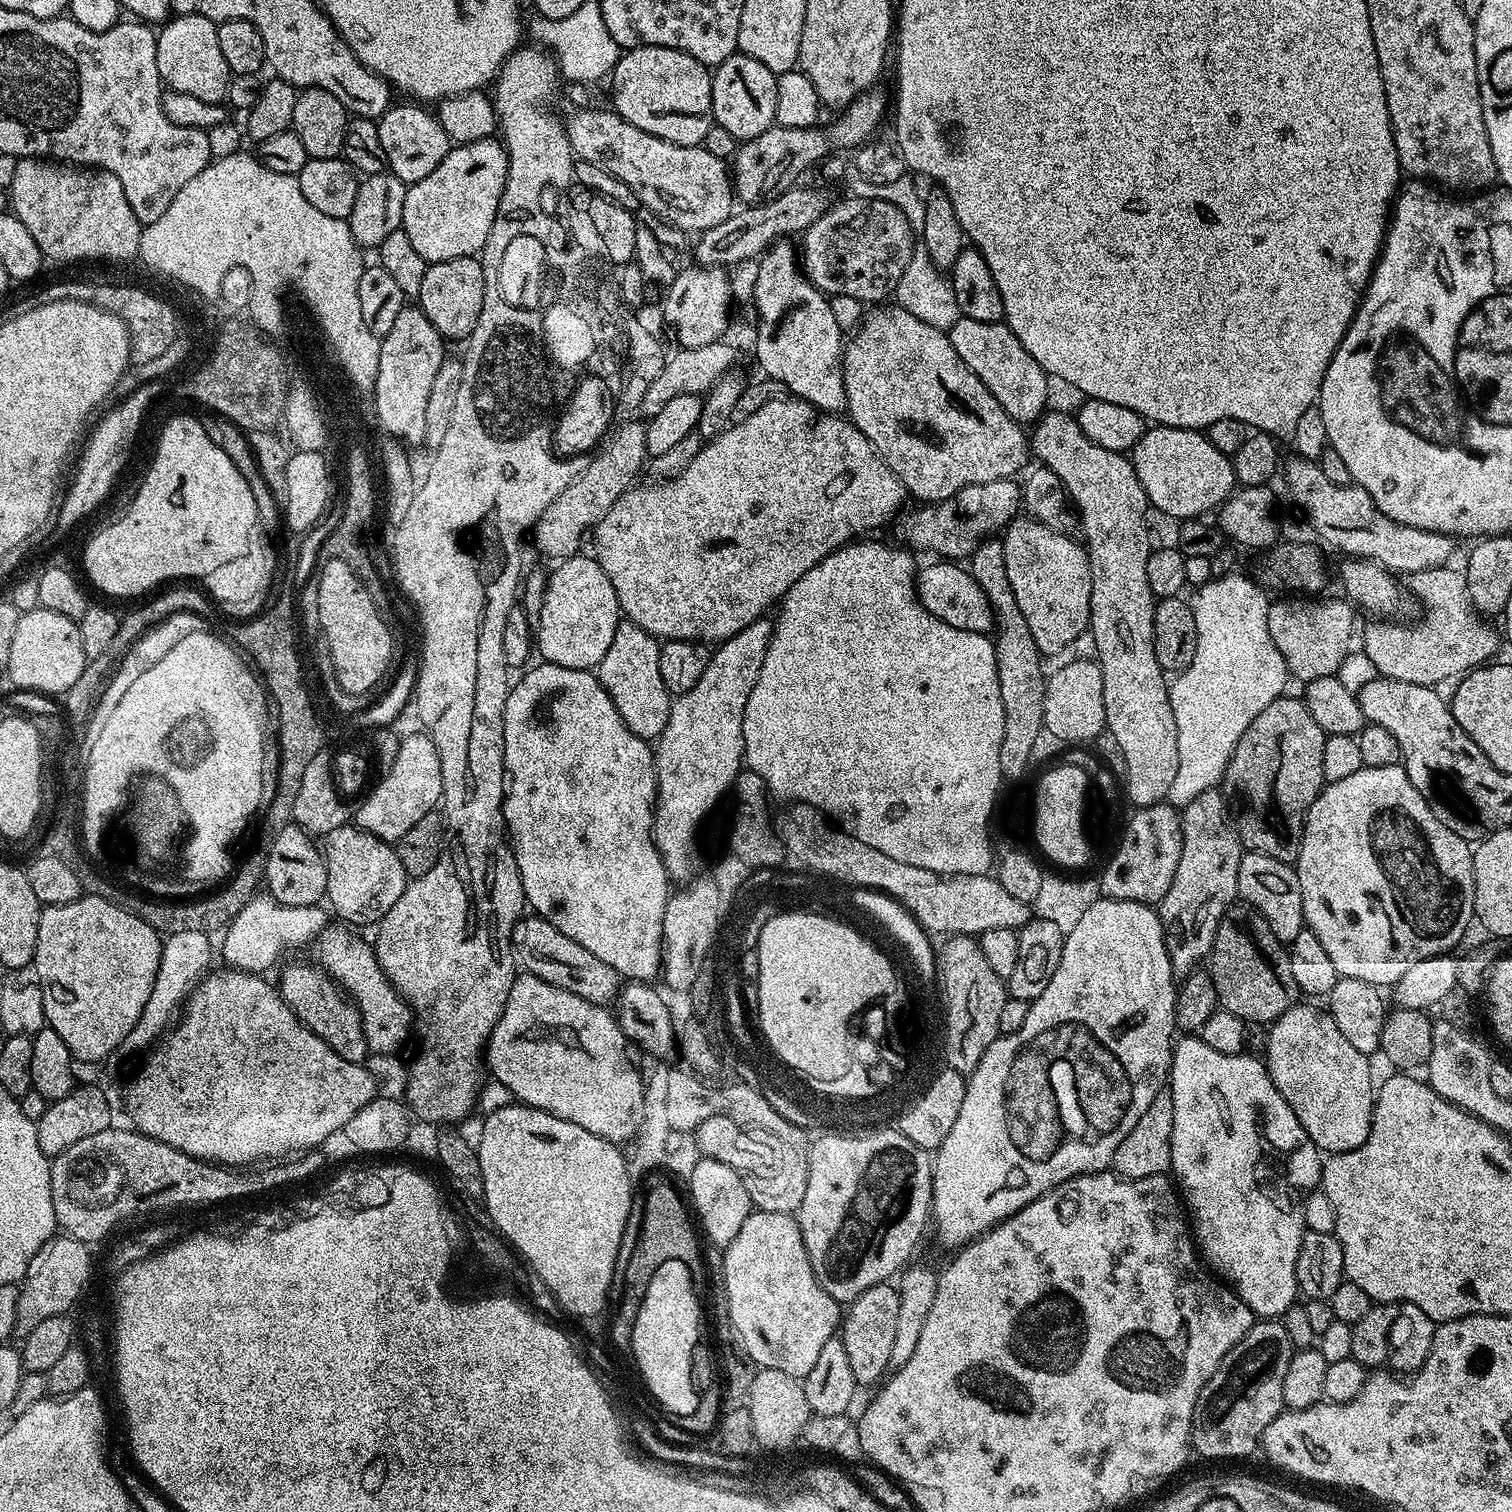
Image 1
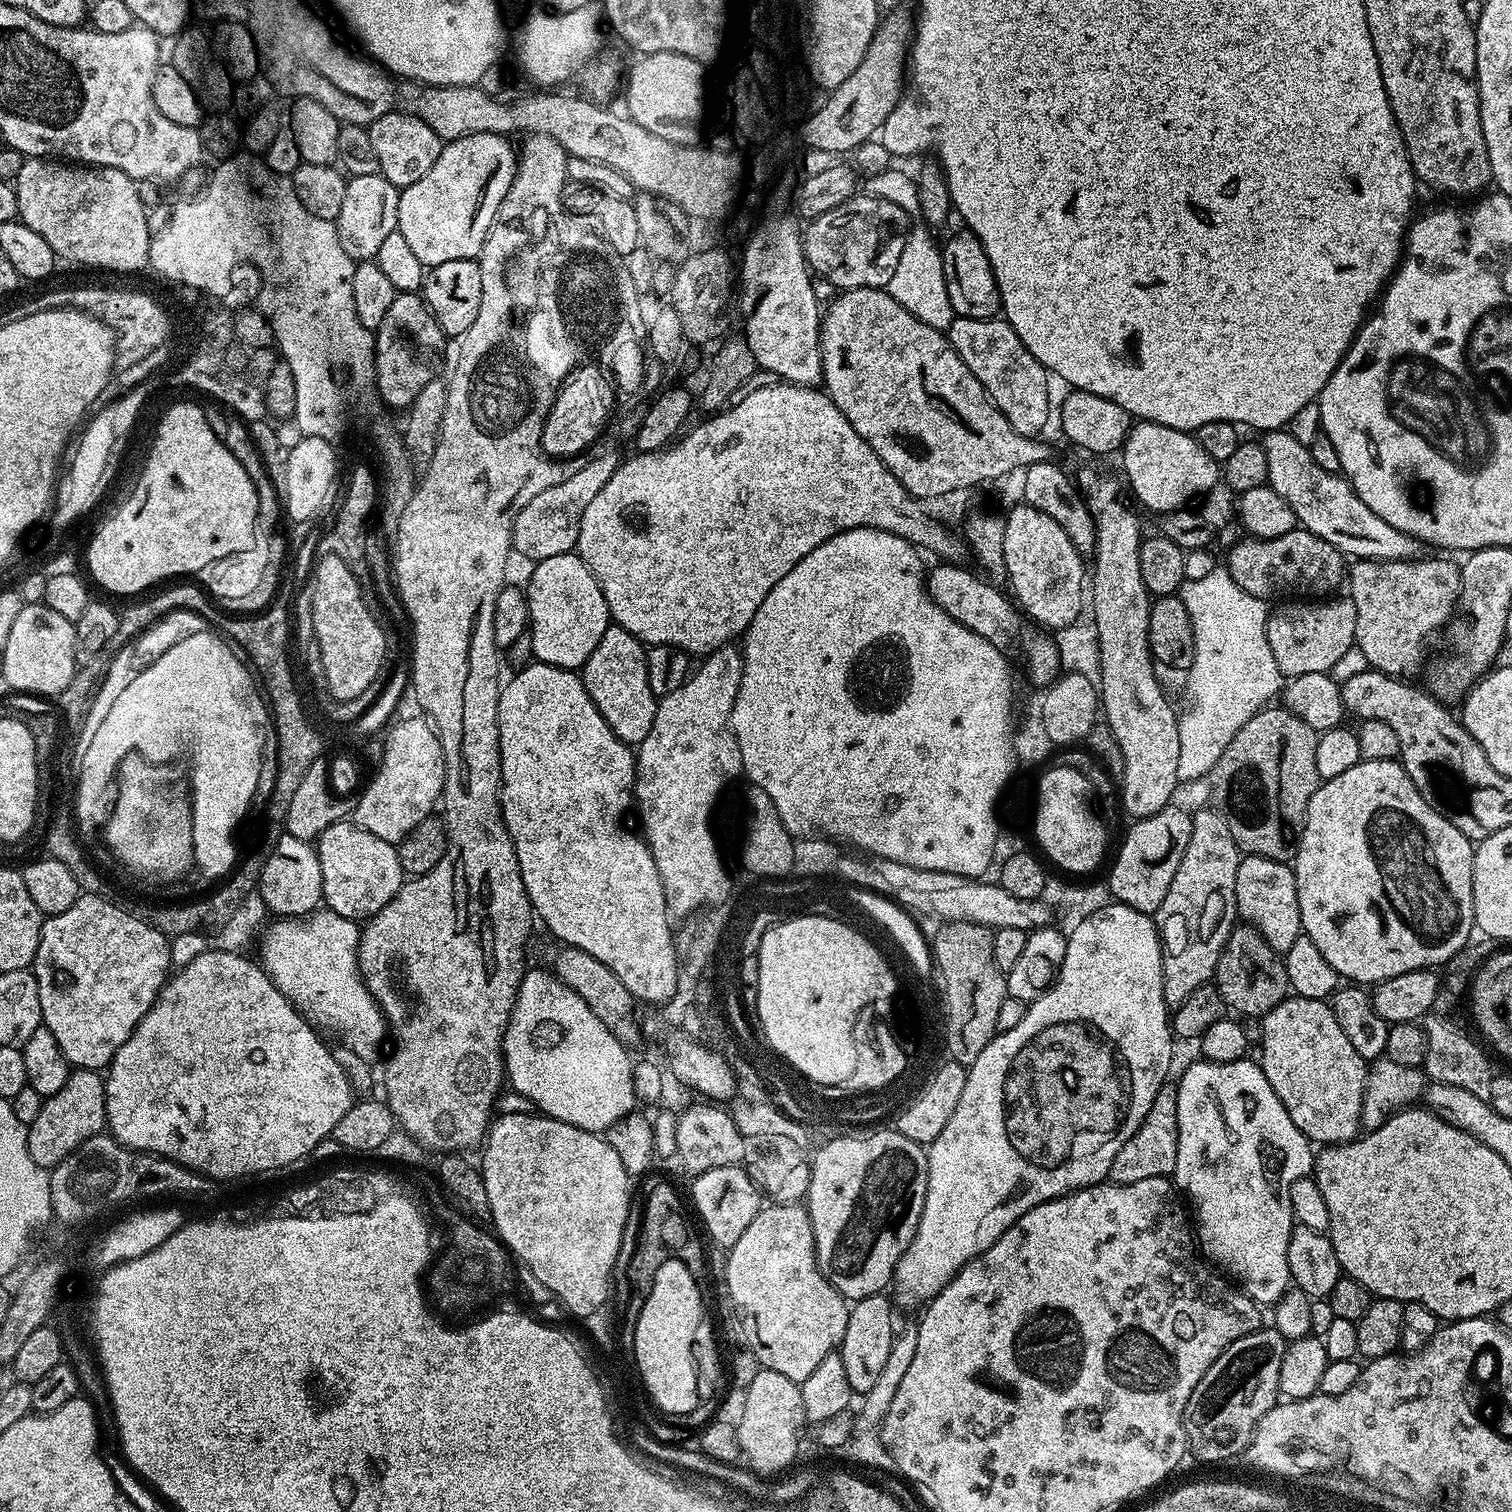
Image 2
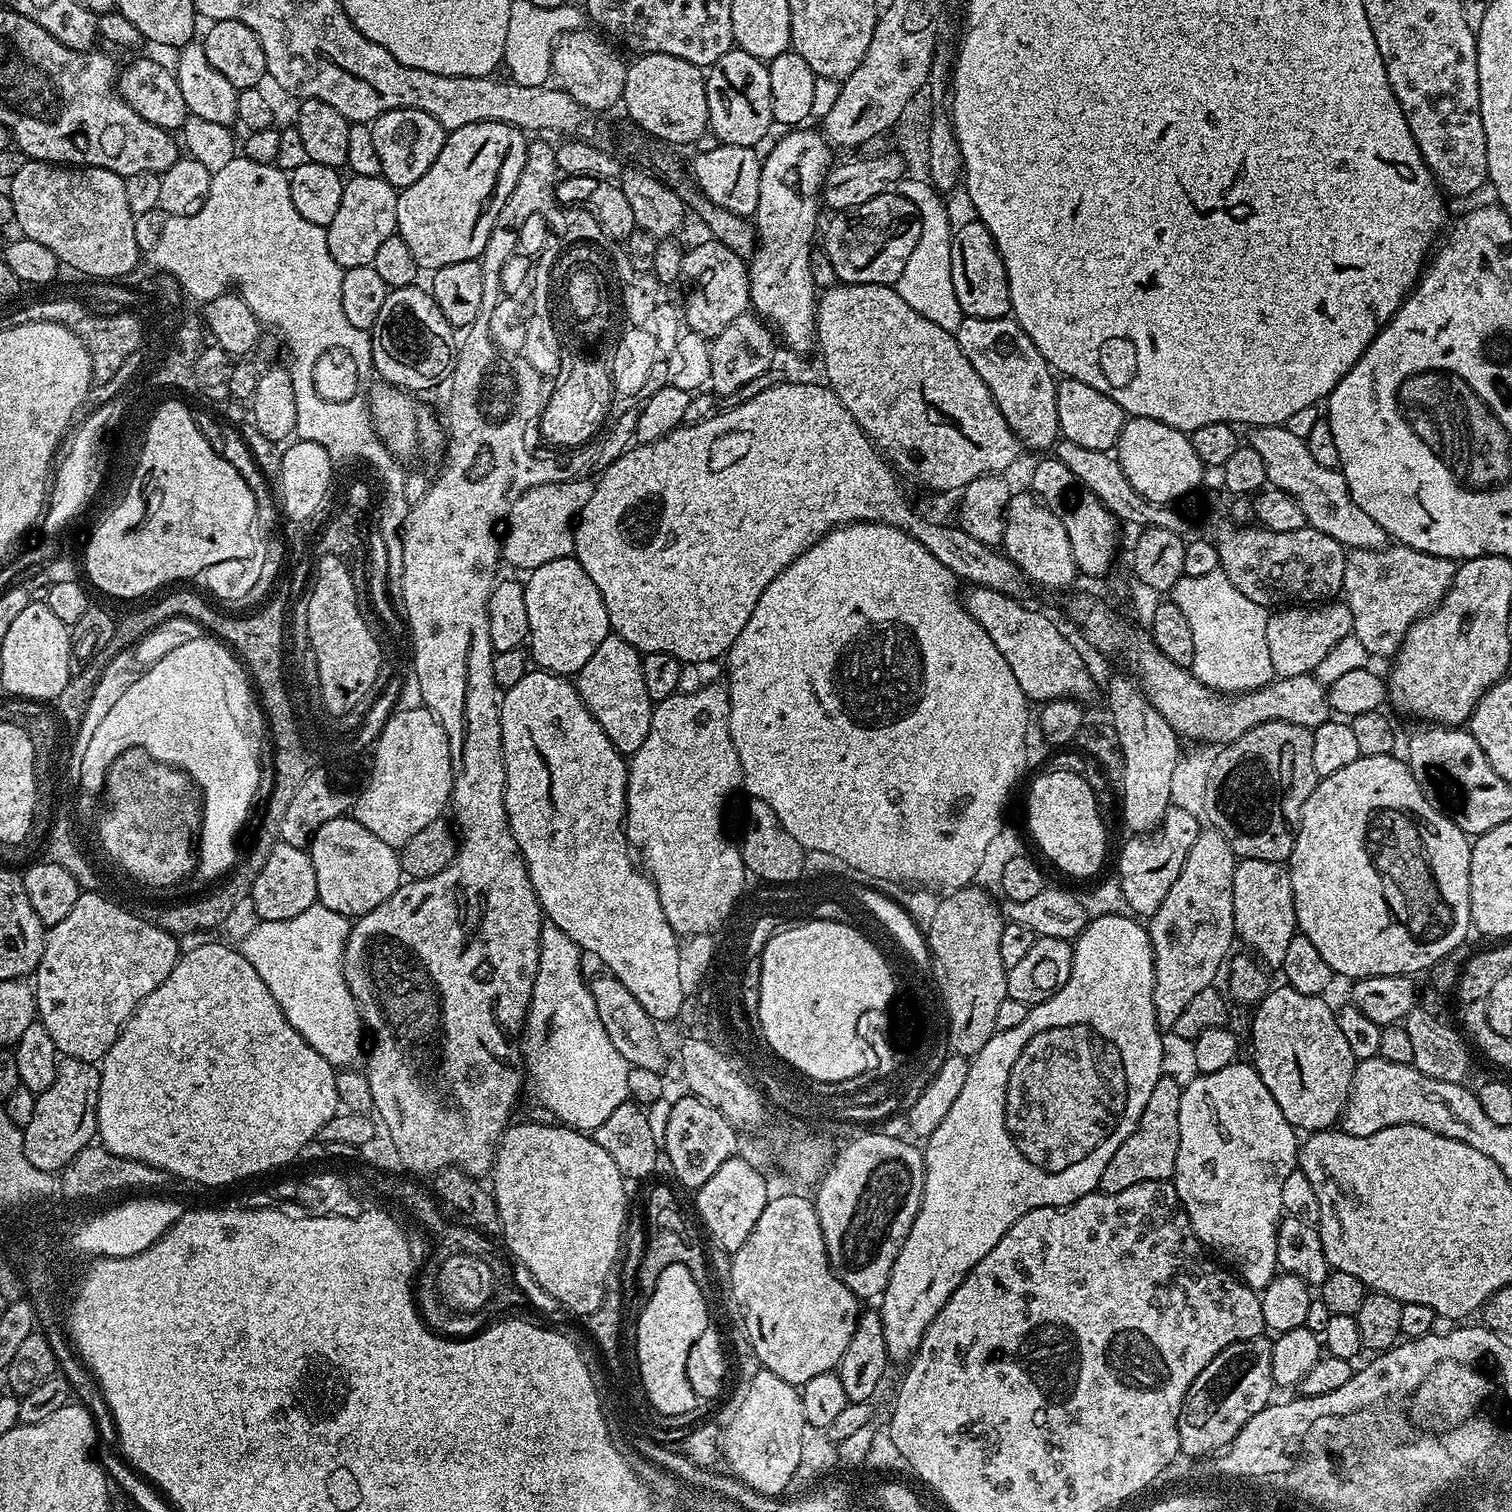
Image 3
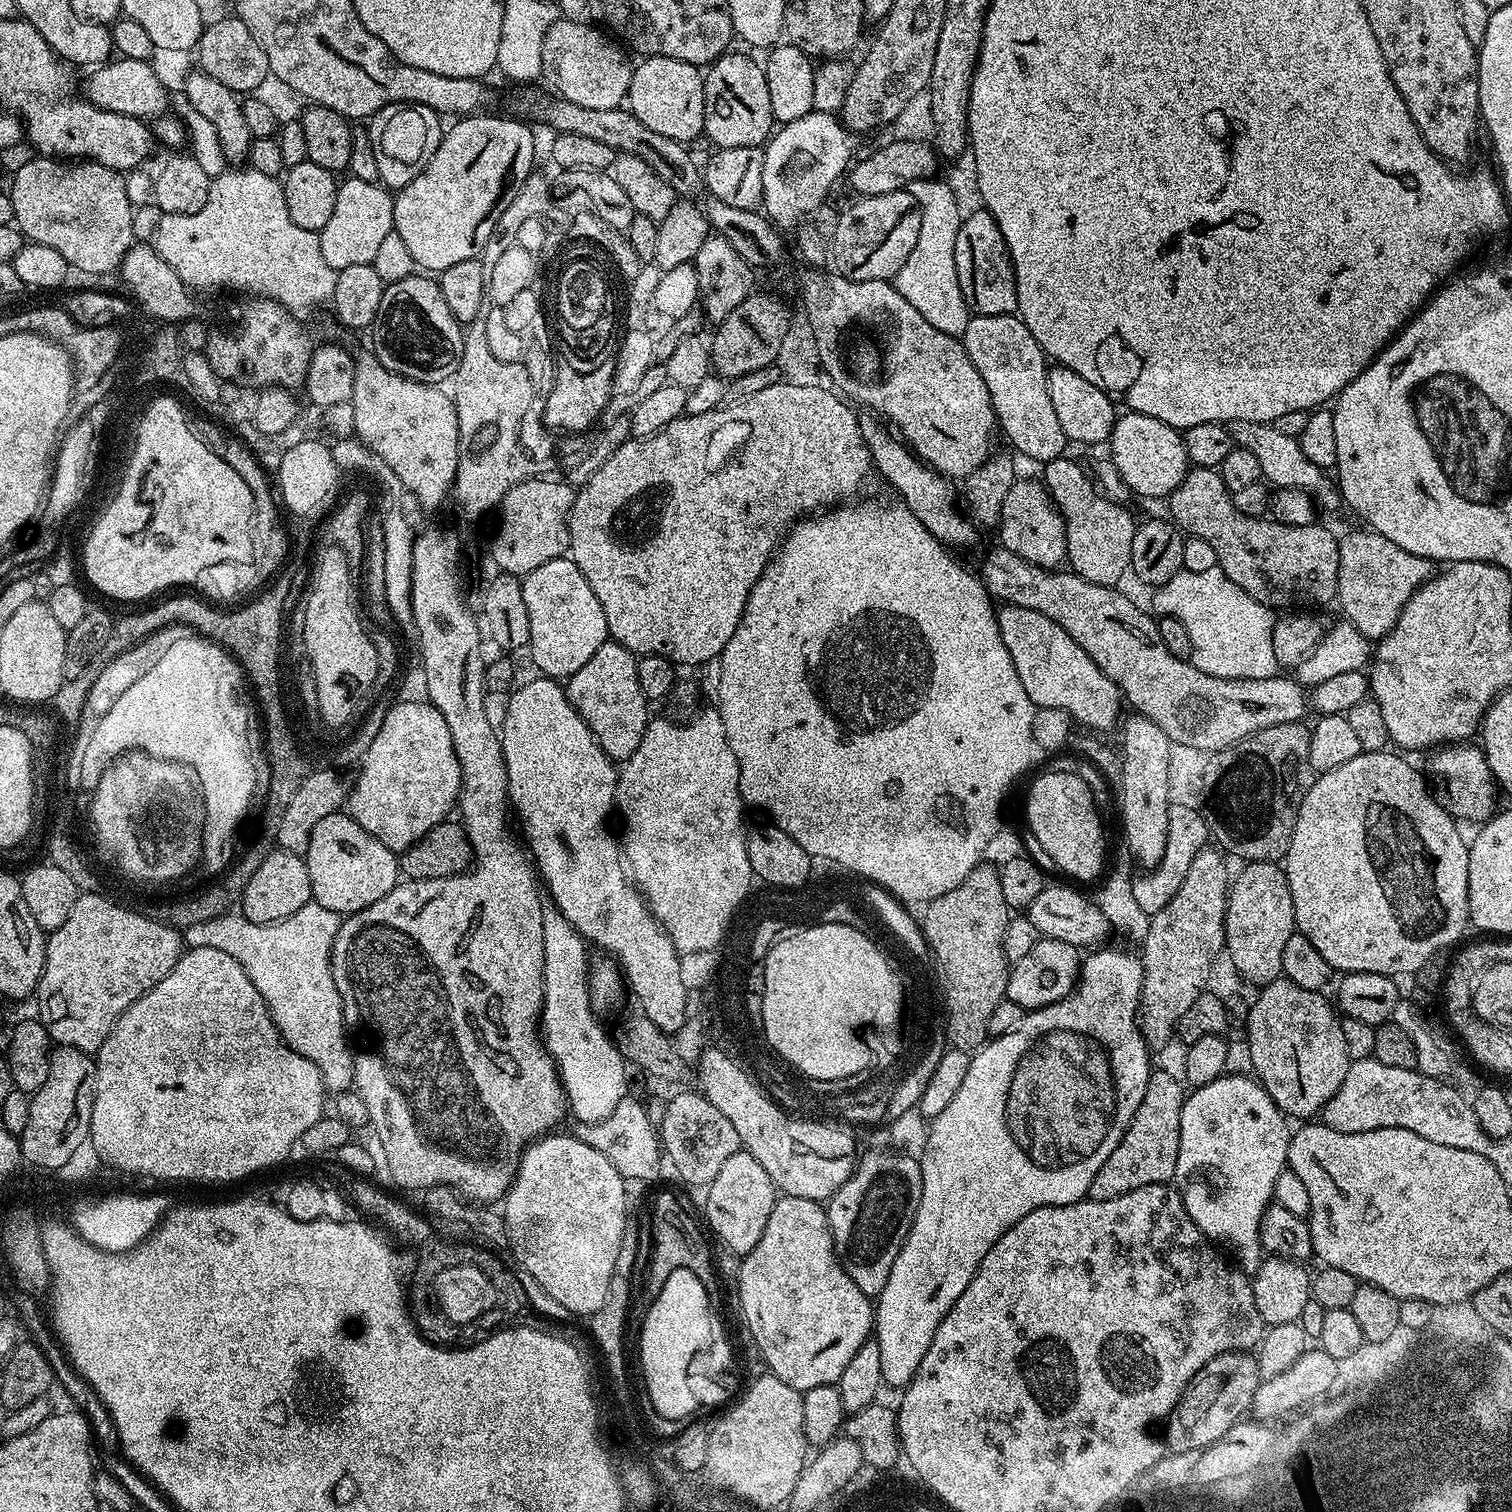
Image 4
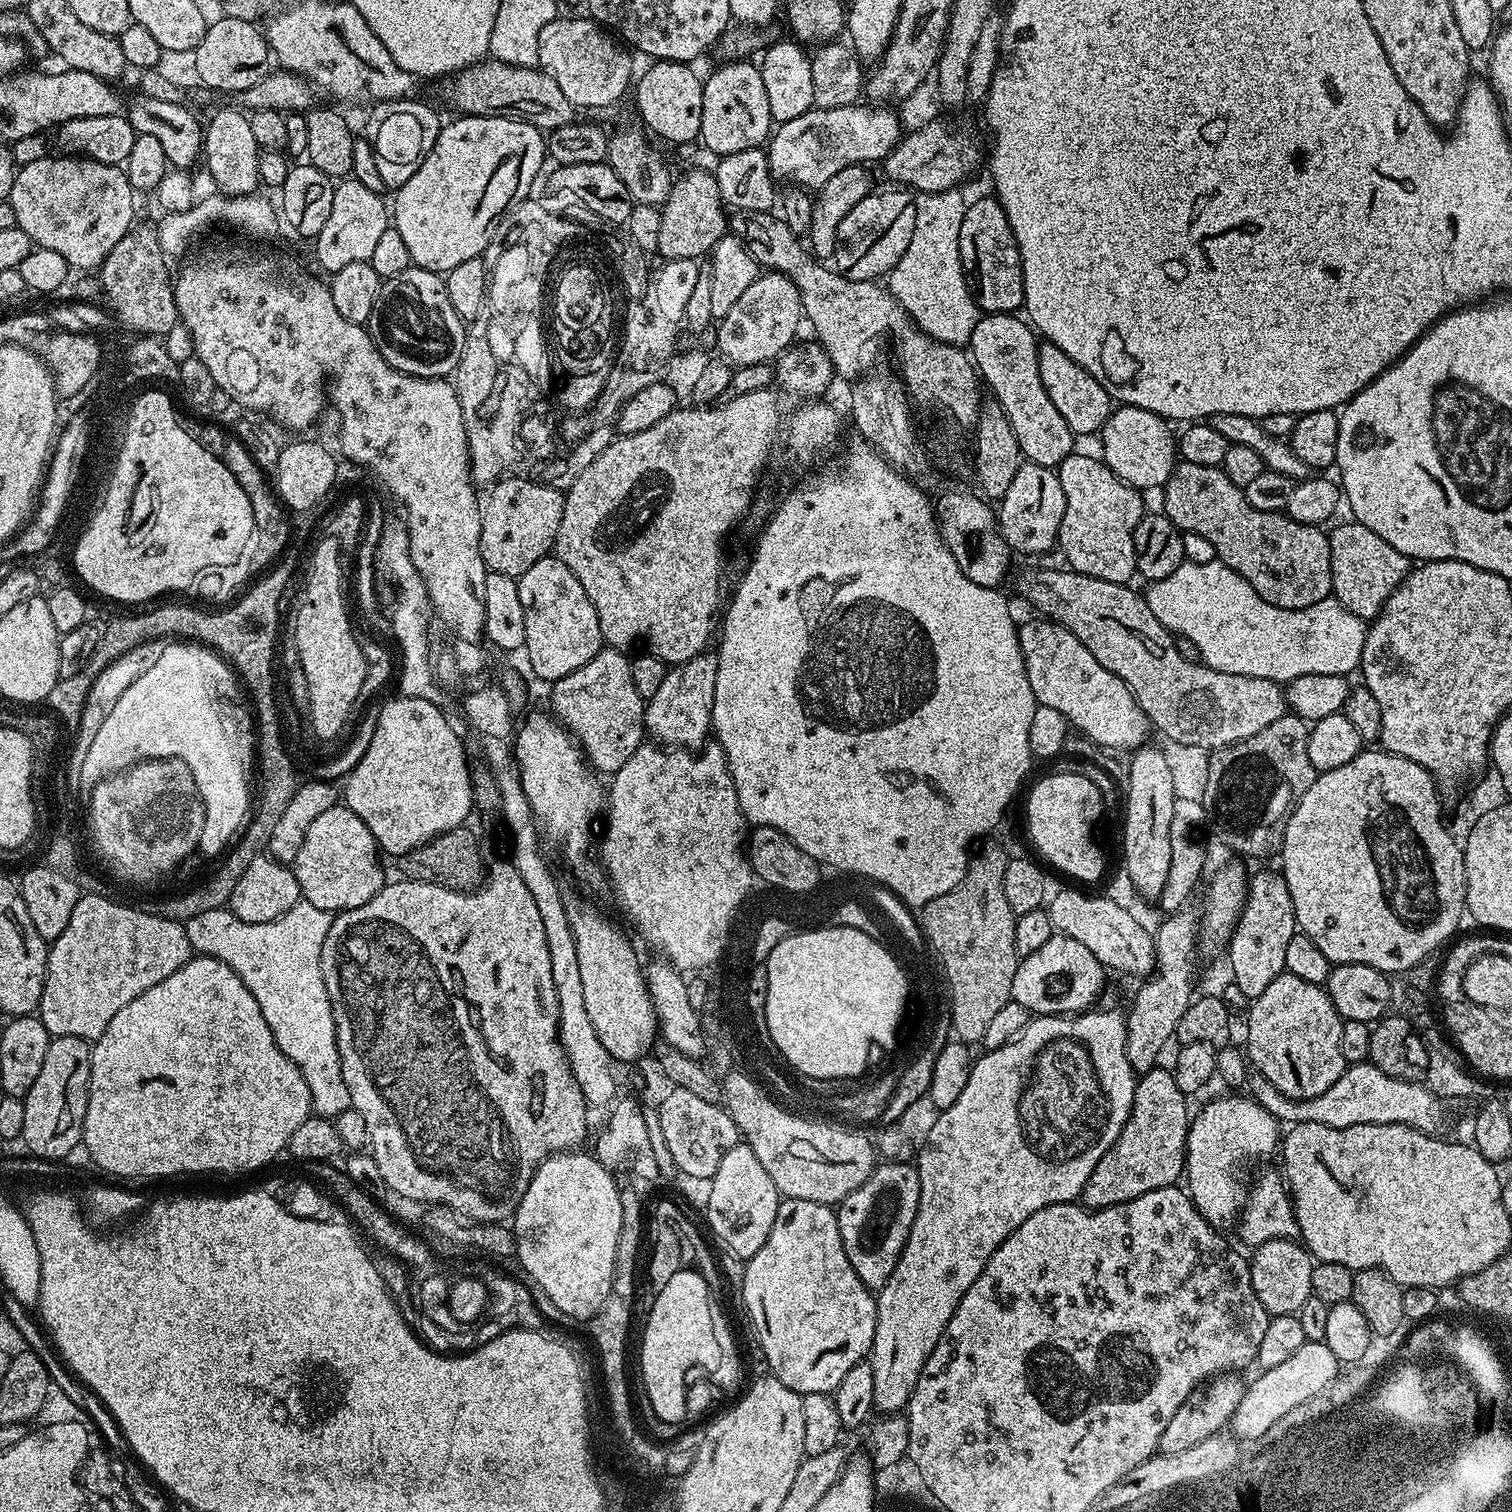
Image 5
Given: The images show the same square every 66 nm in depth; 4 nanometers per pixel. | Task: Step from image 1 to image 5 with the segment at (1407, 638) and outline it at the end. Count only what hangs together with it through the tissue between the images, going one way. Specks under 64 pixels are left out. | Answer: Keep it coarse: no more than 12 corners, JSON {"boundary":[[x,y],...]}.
{"boundary":[[1355,522],[1328,532],[1332,596],[1371,622],[1410,561]]}

